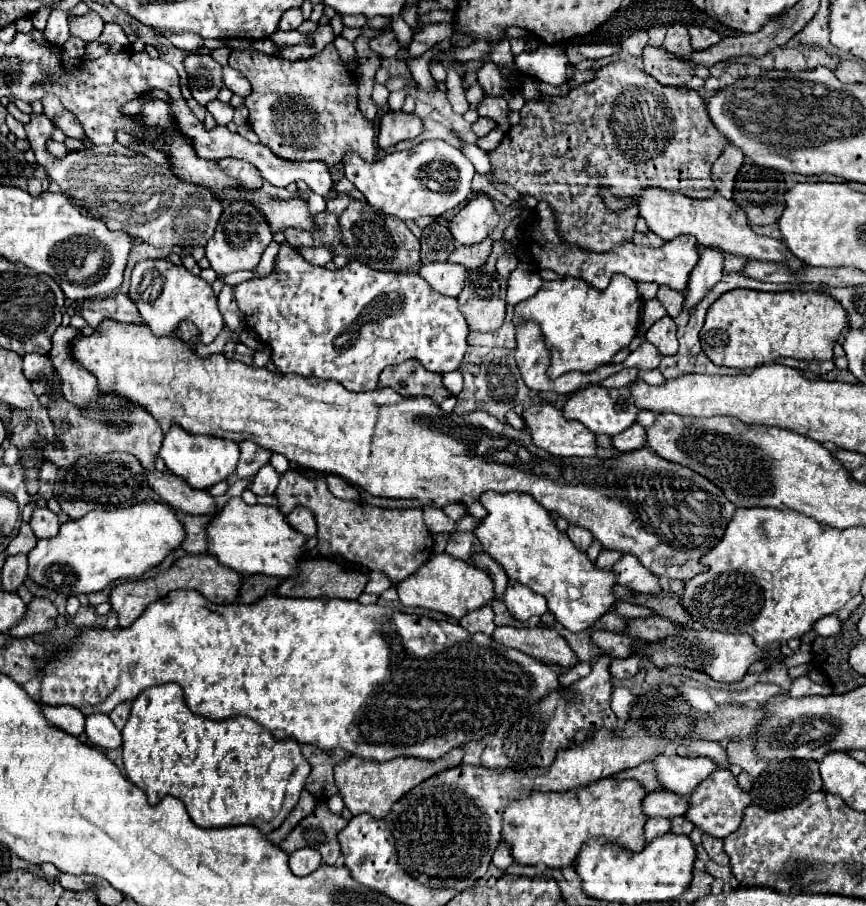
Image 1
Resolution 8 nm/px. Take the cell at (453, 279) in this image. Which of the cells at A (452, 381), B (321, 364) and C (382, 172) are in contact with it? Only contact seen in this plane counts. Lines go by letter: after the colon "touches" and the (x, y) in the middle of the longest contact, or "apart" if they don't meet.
A: apart
B: touches (433, 288)
C: apart

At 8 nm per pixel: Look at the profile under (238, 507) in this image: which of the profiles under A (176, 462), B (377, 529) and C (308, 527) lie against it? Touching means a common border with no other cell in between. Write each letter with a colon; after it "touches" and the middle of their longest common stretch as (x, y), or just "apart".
A: apart
B: touches (280, 511)
C: touches (294, 528)

